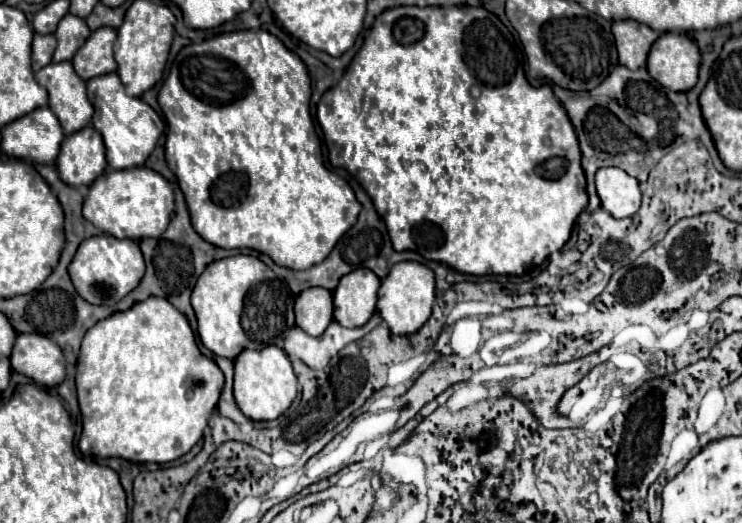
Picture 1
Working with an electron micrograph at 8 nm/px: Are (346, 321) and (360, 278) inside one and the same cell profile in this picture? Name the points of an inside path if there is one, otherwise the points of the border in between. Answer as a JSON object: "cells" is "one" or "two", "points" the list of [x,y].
{"cells":"one","points":[[344,318]]}

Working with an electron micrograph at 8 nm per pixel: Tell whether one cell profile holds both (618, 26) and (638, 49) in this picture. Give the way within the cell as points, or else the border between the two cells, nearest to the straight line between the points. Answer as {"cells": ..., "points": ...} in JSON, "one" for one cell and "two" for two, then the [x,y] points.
{"cells":"one","points":[[635,34]]}

